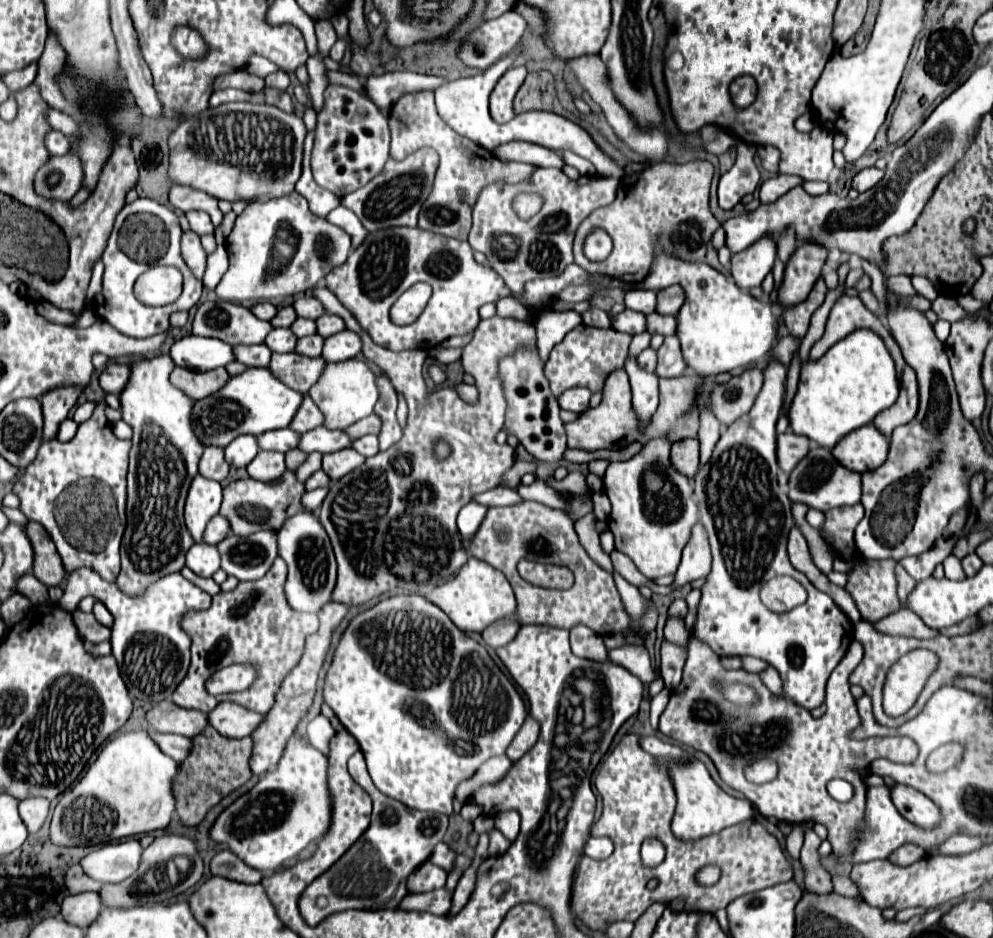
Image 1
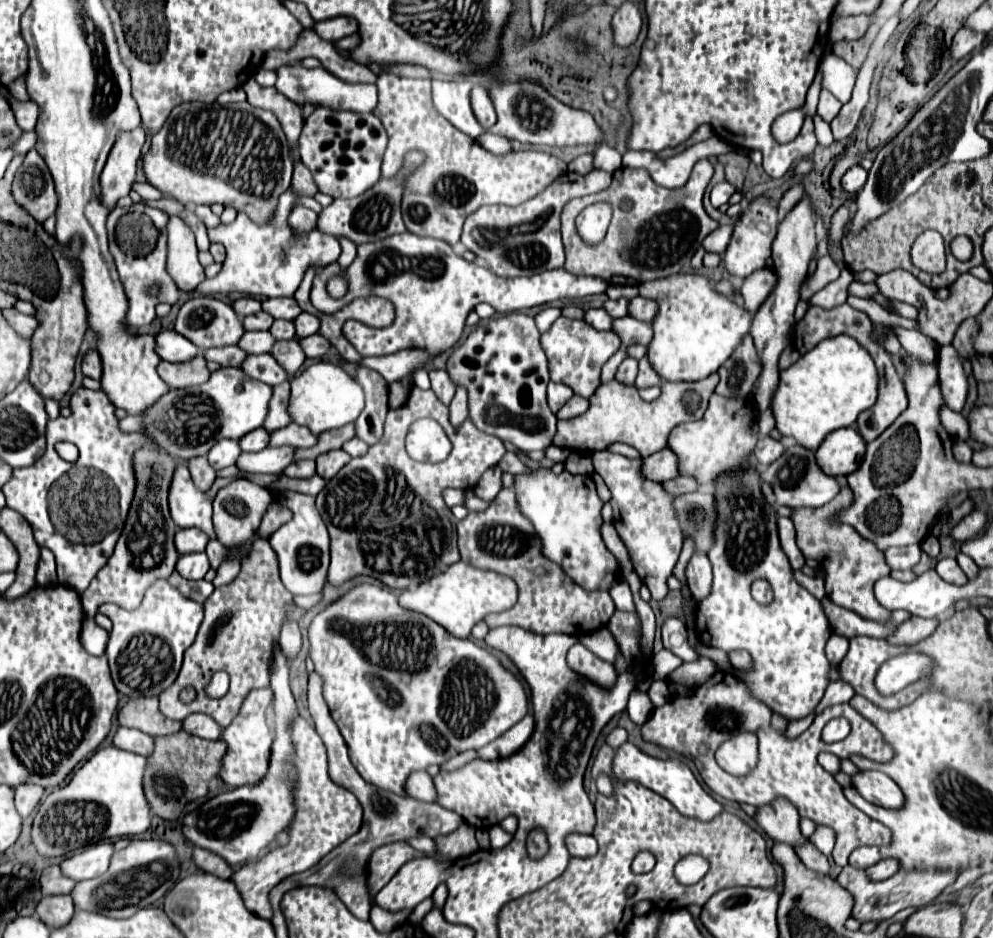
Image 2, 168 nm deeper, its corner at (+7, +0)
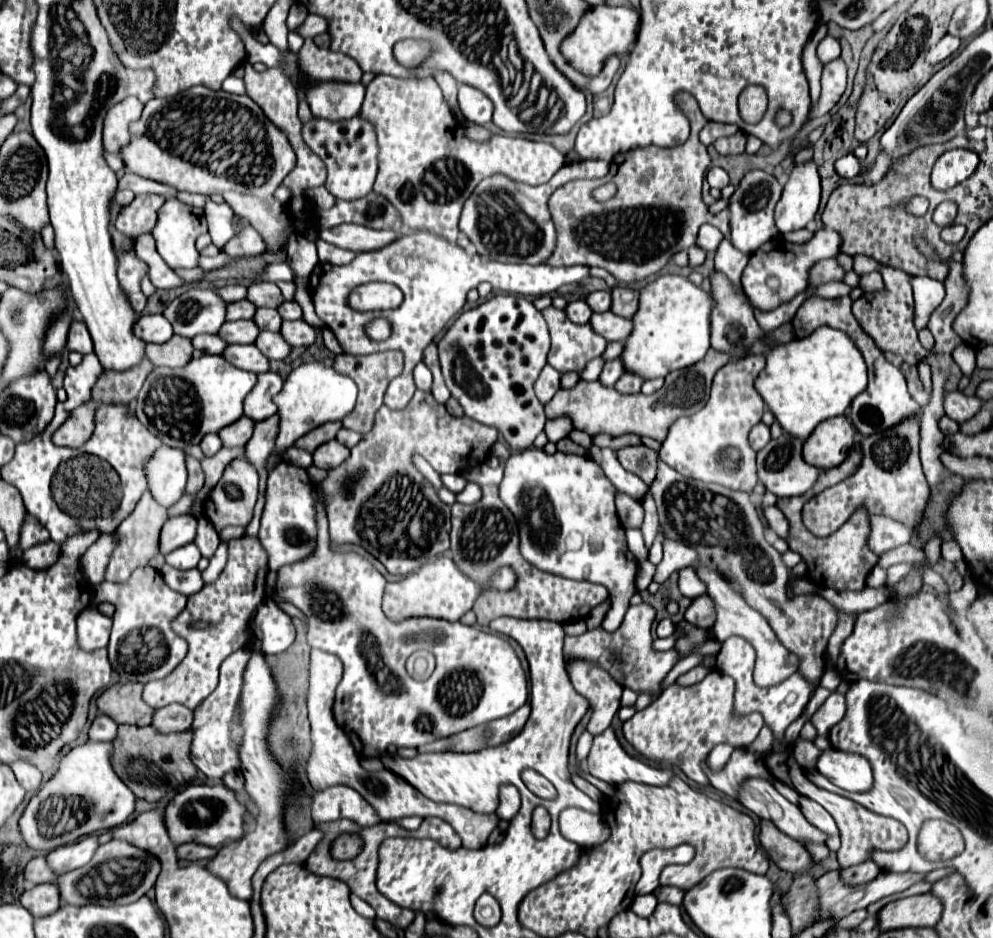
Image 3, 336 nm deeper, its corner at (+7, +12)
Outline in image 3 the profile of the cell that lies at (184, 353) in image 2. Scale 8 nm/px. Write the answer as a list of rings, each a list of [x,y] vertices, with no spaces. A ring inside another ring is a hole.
[[[142,315],[138,319],[136,335],[148,343],[166,343],[174,335],[174,329],[164,315]]]

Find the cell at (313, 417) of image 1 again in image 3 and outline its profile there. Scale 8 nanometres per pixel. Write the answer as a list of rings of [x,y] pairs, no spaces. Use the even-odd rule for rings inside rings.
[[[274,371],[258,375],[258,383],[256,383],[254,391],[250,391],[250,395],[246,397],[244,415],[254,421],[262,421],[262,419],[274,415],[278,411],[278,407],[274,407],[272,399],[274,399],[274,395],[280,393],[282,383],[284,383],[282,377]]]

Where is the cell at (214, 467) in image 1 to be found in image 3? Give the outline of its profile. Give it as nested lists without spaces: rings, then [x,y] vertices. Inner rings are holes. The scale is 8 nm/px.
[[[192,455],[186,457],[186,465],[188,465],[188,487],[186,487],[186,493],[196,493],[204,485],[204,471],[200,467],[200,461],[194,459]]]

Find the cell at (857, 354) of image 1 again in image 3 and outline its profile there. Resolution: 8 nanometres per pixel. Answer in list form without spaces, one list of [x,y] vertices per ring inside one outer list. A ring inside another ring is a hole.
[[[818,327],[812,335],[804,339],[794,339],[786,345],[774,347],[774,351],[766,355],[766,359],[768,359],[768,371],[764,369],[760,373],[760,377],[756,379],[756,389],[770,407],[770,411],[774,413],[776,421],[782,425],[782,429],[788,431],[790,435],[798,435],[798,439],[808,439],[814,427],[824,419],[842,415],[850,407],[852,399],[868,387],[868,371],[862,353],[856,347],[856,343],[840,329]]]

